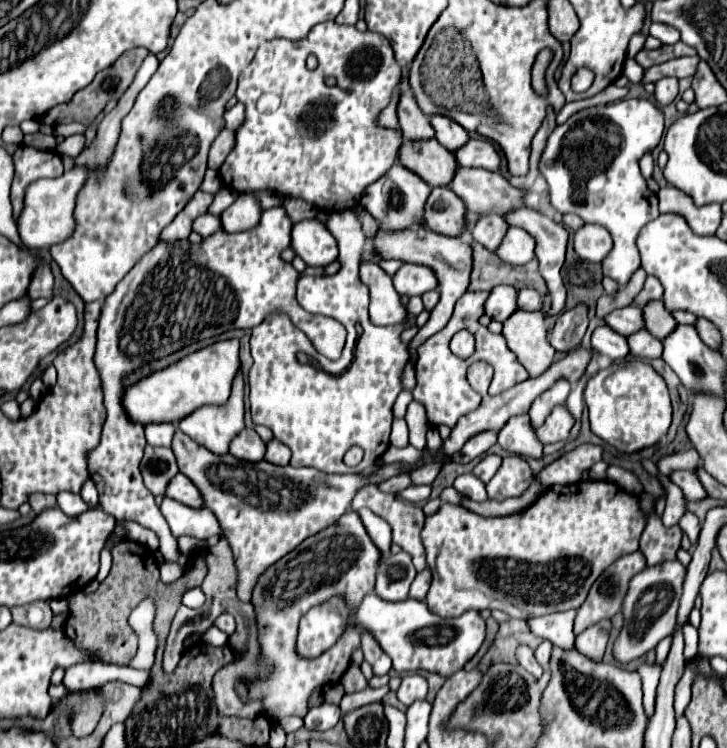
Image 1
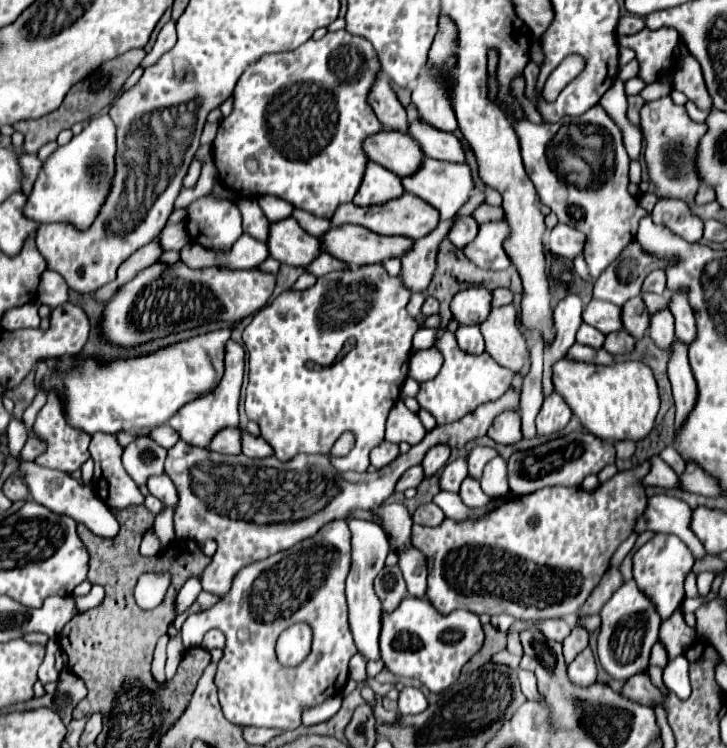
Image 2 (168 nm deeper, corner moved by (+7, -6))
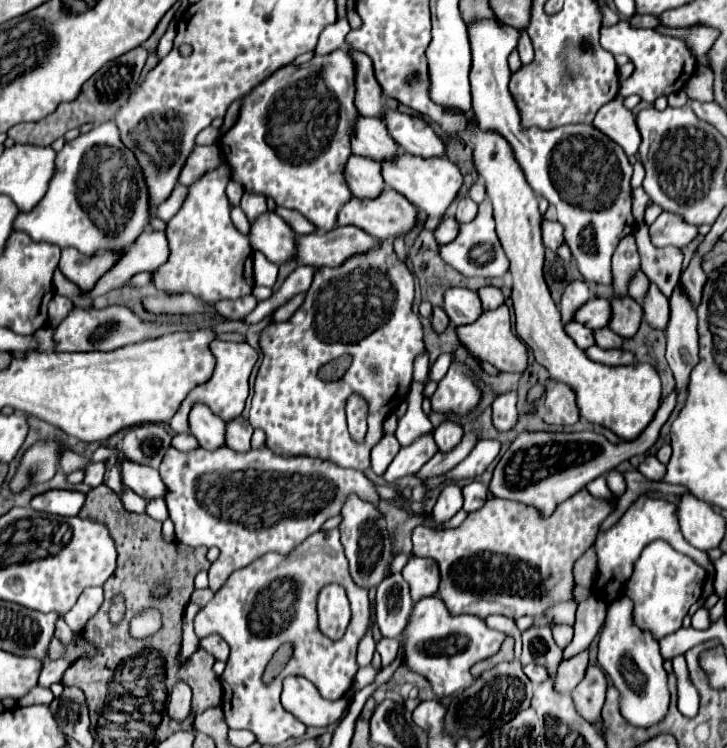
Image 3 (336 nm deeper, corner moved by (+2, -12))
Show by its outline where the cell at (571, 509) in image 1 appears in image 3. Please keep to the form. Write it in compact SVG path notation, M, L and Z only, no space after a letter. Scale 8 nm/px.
M580 490L562 504L550 516L540 516L532 506L490 498L484 508L466 516L466 520L452 530L430 530L416 526L412 532L412 552L426 556L440 566L440 588L438 594L444 600L450 614L472 614L488 618L490 614L502 614L508 618L520 616L542 616L558 602L574 602L574 564L594 544L600 524L616 510L616 504L604 498L590 496L588 490Z

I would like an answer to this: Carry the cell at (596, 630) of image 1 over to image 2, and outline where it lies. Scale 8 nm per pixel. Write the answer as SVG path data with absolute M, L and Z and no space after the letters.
M585 648L567 668L567 674L571 678L571 682L575 682L577 686L591 686L597 682L597 664L593 658L591 648Z

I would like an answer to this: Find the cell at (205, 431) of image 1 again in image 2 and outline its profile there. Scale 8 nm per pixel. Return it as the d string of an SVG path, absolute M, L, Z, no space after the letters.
M229 340L225 344L225 374L223 374L219 386L215 390L211 390L211 394L197 398L195 402L187 402L187 406L183 406L183 410L179 410L179 414L175 414L175 418L171 418L171 422L169 422L169 426L175 432L179 432L181 440L185 440L191 446L207 448L211 438L221 428L239 424L237 406L239 406L239 392L241 392L241 380L243 380L243 360L245 360L243 346L235 340Z

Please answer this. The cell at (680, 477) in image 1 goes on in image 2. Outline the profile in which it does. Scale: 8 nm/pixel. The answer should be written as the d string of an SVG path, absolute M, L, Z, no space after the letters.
M651 456L651 470L645 476L645 486L661 486L661 488L677 488L677 474L671 466L667 466L659 456Z

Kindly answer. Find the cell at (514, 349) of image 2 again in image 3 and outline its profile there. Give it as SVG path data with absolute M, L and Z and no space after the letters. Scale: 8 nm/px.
M500 306L490 312L482 312L480 320L474 324L466 324L464 328L458 328L458 340L468 346L468 350L478 356L480 360L490 362L496 366L500 372L516 372L522 374L528 366L528 350L524 342L512 332L512 322L510 322L510 312L508 306Z

